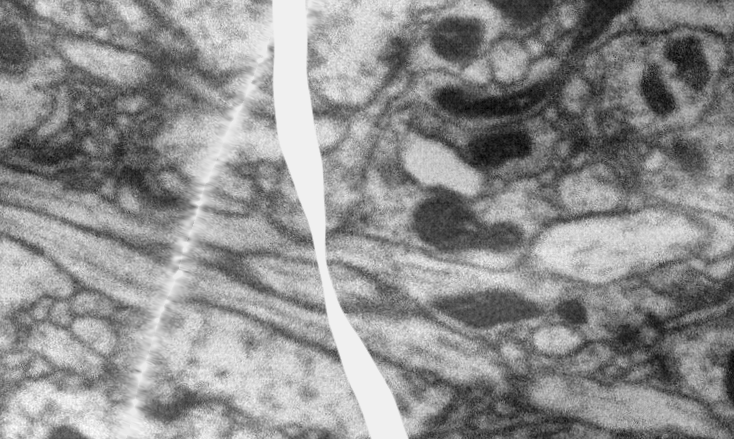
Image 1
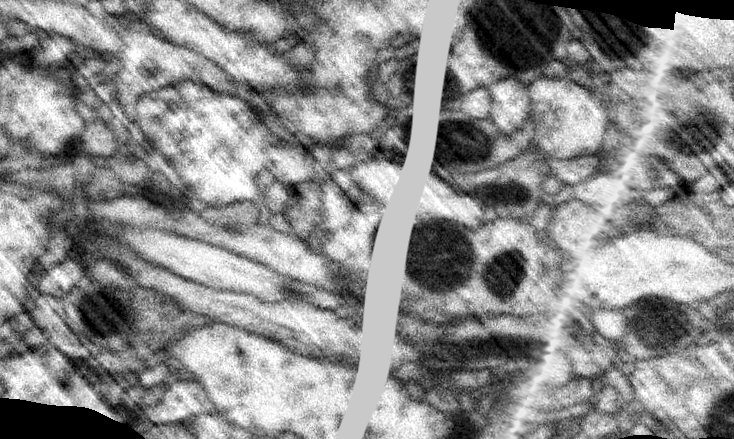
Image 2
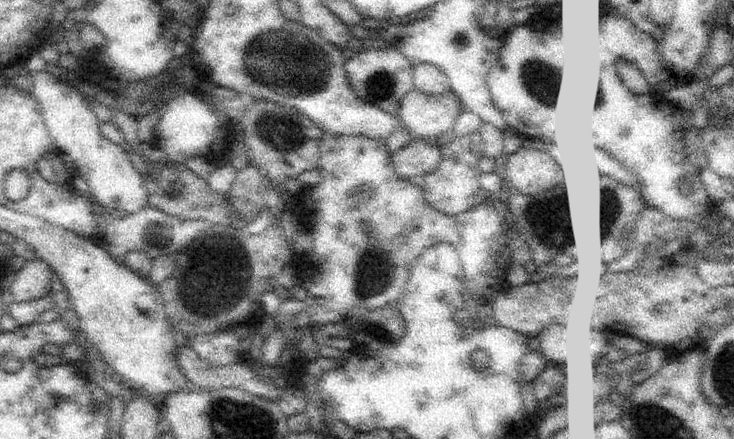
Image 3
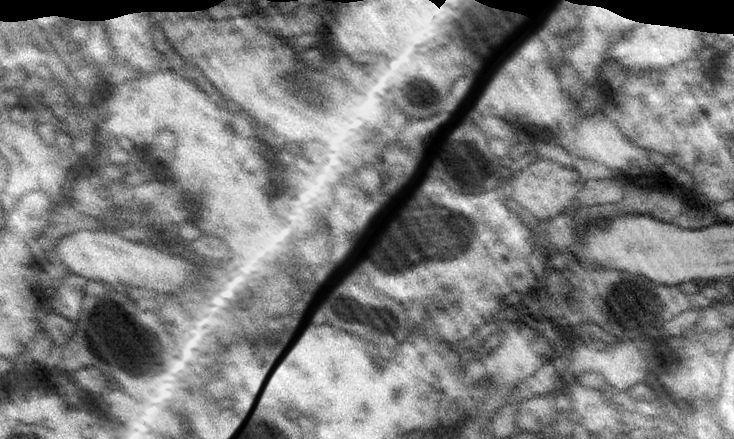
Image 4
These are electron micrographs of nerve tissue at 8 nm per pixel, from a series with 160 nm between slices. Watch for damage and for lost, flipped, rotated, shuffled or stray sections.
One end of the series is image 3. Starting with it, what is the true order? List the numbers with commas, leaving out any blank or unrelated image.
3, 4, 2, 1

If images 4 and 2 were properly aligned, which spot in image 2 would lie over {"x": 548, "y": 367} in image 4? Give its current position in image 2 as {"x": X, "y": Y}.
{"x": 571, "y": 386}

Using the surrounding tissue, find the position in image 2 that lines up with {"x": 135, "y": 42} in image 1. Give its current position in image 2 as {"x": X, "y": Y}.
{"x": 143, "y": 31}

